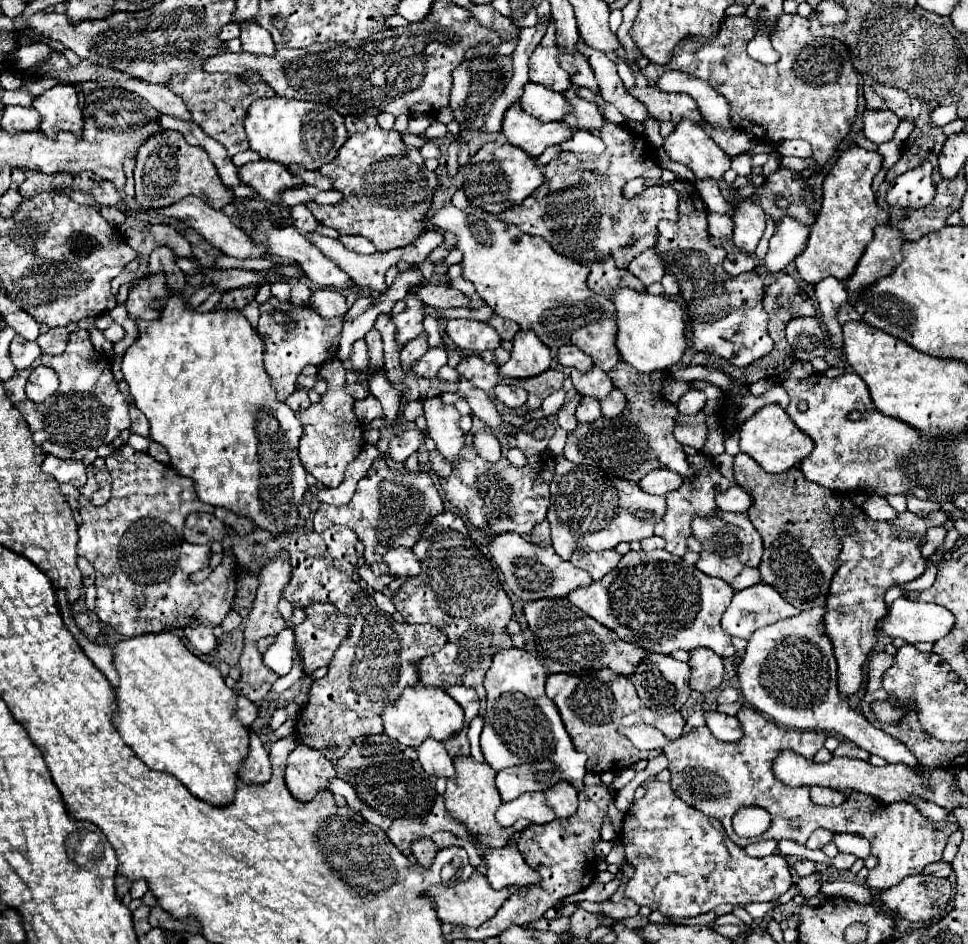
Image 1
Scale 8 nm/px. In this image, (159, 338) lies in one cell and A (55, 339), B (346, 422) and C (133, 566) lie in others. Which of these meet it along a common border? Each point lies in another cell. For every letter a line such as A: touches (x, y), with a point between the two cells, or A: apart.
A: apart
B: touches (298, 443)
C: touches (194, 485)

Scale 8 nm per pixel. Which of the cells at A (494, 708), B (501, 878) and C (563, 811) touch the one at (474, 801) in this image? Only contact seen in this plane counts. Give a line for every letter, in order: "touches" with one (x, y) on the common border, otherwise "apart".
A: touches (490, 766)
B: touches (493, 847)
C: apart

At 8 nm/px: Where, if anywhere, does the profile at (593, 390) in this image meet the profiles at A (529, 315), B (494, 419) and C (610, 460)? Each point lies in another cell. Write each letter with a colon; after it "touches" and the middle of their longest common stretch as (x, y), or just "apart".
A: touches (601, 368)
B: apart
C: touches (611, 380)

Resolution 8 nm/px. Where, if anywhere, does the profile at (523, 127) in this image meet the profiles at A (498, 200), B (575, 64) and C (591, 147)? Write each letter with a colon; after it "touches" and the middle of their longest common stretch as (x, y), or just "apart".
A: touches (519, 148)
B: apart
C: touches (566, 139)

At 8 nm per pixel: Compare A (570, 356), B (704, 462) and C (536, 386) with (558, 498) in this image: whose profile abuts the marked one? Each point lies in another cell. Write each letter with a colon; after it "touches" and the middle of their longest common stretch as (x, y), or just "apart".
A: apart
B: touches (663, 516)
C: apart

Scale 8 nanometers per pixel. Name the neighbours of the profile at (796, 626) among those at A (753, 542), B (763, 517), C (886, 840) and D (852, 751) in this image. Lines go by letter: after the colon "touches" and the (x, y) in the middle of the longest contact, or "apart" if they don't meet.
A: apart
B: touches (813, 608)
C: touches (781, 724)
D: touches (857, 746)

